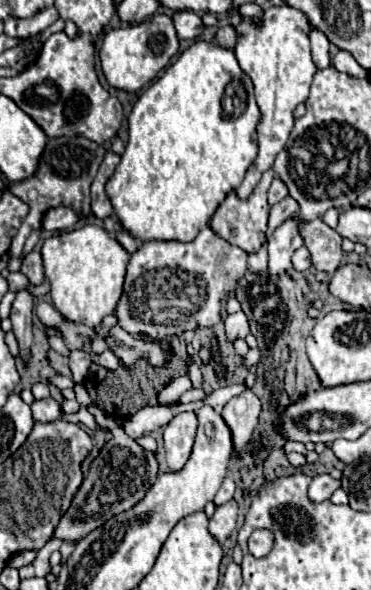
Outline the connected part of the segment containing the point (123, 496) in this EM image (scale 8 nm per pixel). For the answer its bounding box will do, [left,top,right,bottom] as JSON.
[51,430,159,542]

